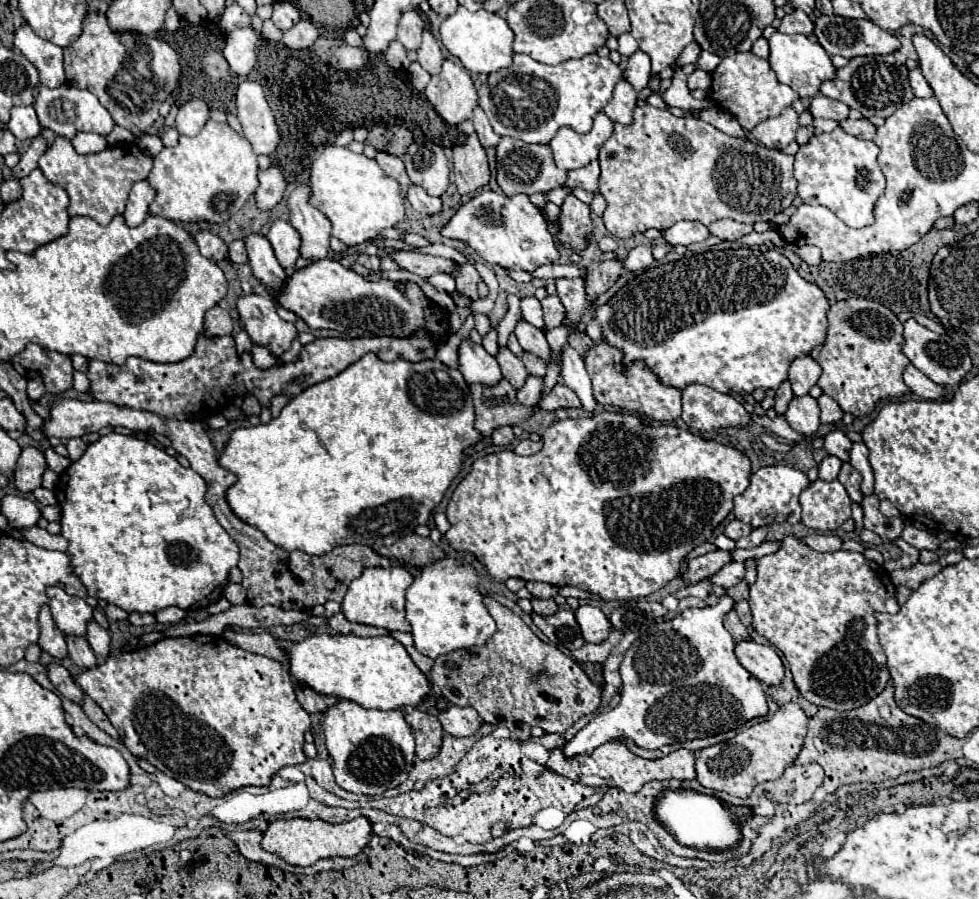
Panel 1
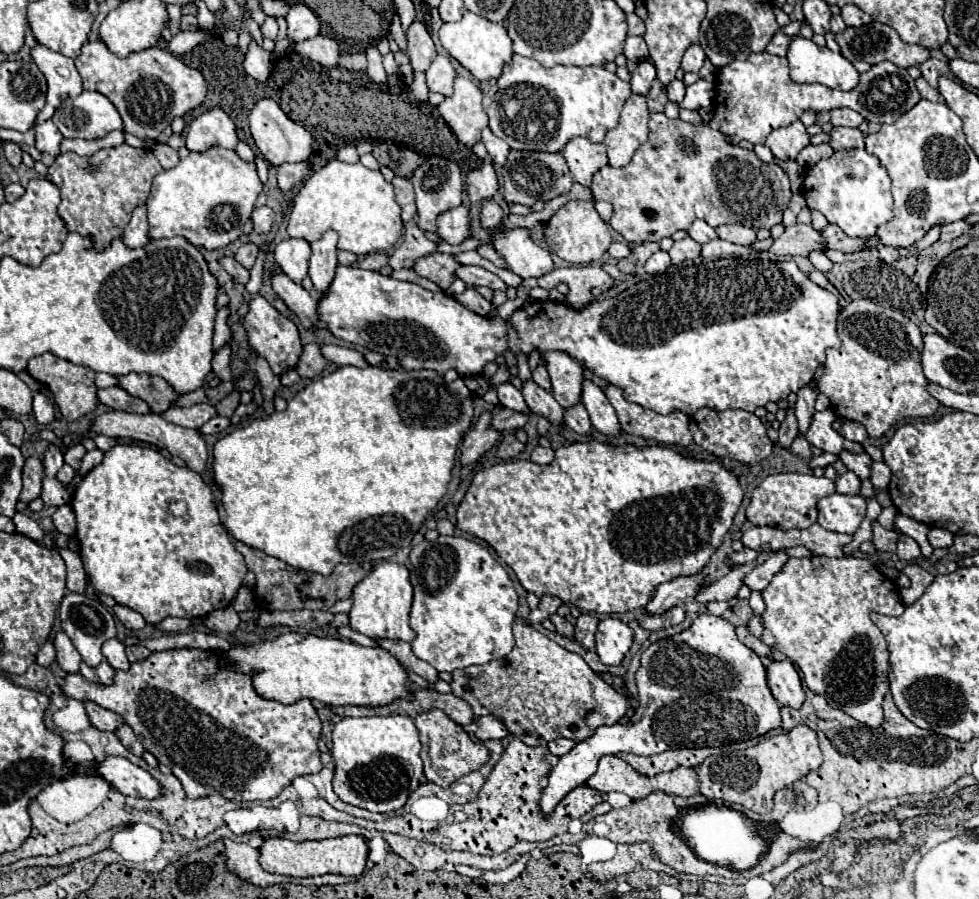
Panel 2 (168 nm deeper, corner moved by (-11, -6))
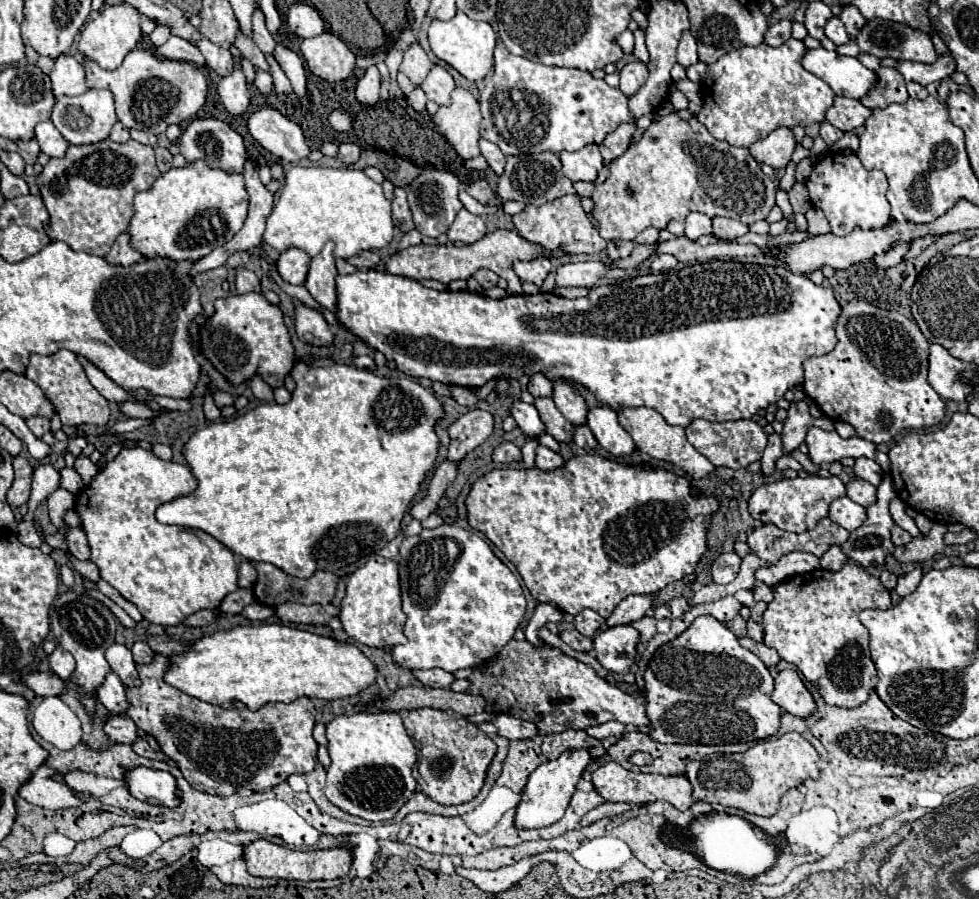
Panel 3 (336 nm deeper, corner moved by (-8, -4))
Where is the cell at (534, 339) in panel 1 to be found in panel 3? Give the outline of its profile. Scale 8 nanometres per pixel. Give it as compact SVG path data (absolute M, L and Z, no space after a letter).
M557 379L555 387L553 387L553 401L557 405L557 409L565 415L567 421L571 421L573 425L585 425L587 423L587 405L583 401L583 397L567 383Z

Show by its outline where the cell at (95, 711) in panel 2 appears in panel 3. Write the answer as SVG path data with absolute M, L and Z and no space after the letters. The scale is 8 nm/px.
M109 717L105 721L105 733L113 743L125 743L125 745L133 745L139 739L137 733L137 725L131 717Z

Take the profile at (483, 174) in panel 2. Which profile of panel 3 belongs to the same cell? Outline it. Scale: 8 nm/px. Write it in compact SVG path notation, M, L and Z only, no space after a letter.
M479 179L479 181L471 183L467 191L469 191L469 195L475 197L481 205L489 205L489 203L495 199L495 195L493 195L493 191L491 191L491 187L489 187L489 183L487 183L485 179Z

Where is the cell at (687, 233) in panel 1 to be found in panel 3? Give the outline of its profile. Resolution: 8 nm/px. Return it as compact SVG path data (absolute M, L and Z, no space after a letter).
M689 213L685 219L685 237L697 239L711 233L711 219L705 213Z

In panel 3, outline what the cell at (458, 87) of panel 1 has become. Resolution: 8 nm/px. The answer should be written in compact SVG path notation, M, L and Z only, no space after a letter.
M455 87L451 105L439 107L439 111L433 115L433 123L459 157L473 159L479 155L477 141L481 129L481 113L477 99L467 89Z

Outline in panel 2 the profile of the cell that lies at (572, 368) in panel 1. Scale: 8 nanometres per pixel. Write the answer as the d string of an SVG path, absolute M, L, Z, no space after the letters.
M584 379L582 383L582 403L588 409L594 429L598 429L604 435L620 433L620 423L618 423L614 407L606 399L604 391L598 385L594 385L590 379Z

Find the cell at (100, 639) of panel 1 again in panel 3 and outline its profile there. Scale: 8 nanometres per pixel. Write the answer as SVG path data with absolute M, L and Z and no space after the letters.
M117 643L111 645L105 651L105 657L107 657L109 665L111 665L111 671L115 675L119 675L119 679L123 681L125 687L137 687L137 685L141 685L137 669L135 669L133 655L131 655L131 651L125 645L117 645Z

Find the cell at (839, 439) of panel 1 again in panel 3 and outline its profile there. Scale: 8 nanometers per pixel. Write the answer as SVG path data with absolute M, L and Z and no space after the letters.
M861 457L861 459L857 459L857 463L855 463L853 469L855 469L855 475L859 479L869 481L871 485L879 485L881 479L883 479L883 471L881 471L881 467L873 459Z

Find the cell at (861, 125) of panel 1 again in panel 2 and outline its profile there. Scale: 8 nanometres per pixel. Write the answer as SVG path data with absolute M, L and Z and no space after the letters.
M834 127L830 131L830 147L834 151L844 151L844 149L862 149L866 143L866 133L862 133L860 129L852 129L852 127Z

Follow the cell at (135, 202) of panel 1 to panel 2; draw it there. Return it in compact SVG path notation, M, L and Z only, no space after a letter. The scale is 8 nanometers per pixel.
M140 205L134 209L132 219L128 223L128 227L124 229L124 243L128 247L144 247L144 243L148 243L148 213L146 213L146 205Z

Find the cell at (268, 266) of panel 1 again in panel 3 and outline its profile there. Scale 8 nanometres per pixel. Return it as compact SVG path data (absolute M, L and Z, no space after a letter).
M299 303L295 309L295 331L303 343L315 347L329 347L333 343L333 333L325 317L319 311L305 307L303 303Z

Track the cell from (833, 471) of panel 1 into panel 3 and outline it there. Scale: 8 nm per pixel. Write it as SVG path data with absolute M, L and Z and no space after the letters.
M855 479L847 485L847 497L863 507L869 507L877 501L877 487L863 479Z

